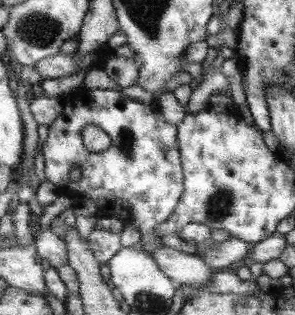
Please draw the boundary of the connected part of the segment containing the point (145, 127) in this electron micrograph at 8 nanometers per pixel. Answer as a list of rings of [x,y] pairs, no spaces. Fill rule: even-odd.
[[[89,89],[83,99],[65,99],[59,116],[48,124],[47,137],[42,144],[42,153],[45,161],[44,177],[47,182],[54,184],[59,191],[66,192],[76,201],[93,201],[99,205],[99,210],[108,215],[115,215],[125,223],[133,223],[139,231],[139,241],[136,245],[143,251],[151,254],[153,249],[167,245],[173,250],[201,256],[209,247],[215,245],[210,237],[211,228],[205,224],[189,223],[171,235],[161,235],[155,239],[155,226],[165,222],[167,216],[178,206],[183,192],[183,175],[181,154],[178,150],[177,128],[165,119],[157,106],[143,105],[138,101],[122,95],[112,89]],[[87,124],[93,124],[107,133],[111,144],[104,152],[88,152],[81,140],[81,129]],[[77,165],[80,168],[80,178],[72,181],[69,178],[71,168]]]

